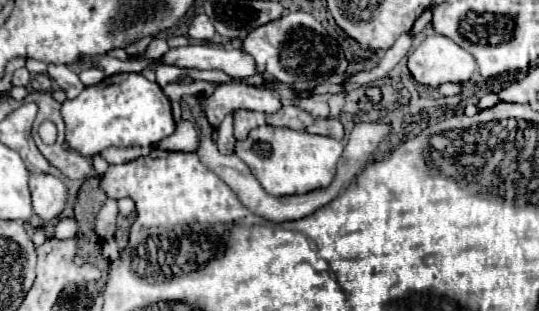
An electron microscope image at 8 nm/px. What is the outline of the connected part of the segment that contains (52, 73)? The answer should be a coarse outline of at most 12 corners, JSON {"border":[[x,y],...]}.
{"border":[[49,65],[47,73],[75,99],[85,85],[65,65]]}

